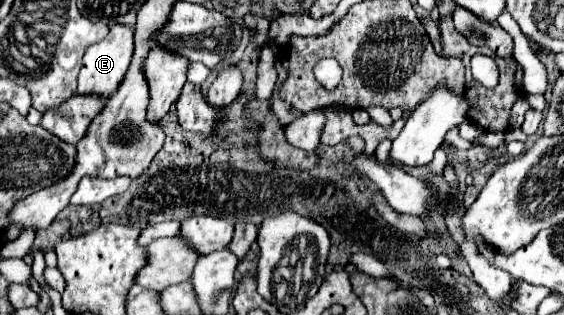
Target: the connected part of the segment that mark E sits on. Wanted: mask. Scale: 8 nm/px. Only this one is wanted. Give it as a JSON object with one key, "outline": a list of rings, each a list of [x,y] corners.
{"outline":[[[112,25],[110,33],[100,43],[94,43],[92,47],[88,47],[88,51],[84,53],[76,93],[78,95],[94,93],[94,95],[110,97],[118,89],[118,85],[122,83],[122,79],[128,71],[132,53],[134,53],[134,33],[132,33],[132,29],[128,29],[126,25]]]}

